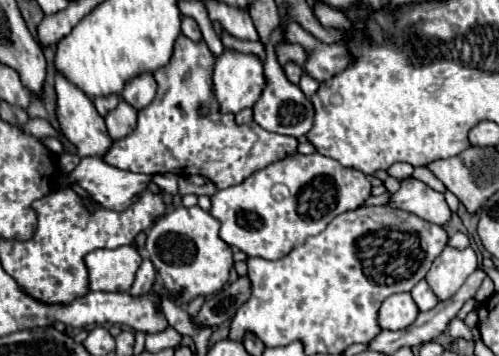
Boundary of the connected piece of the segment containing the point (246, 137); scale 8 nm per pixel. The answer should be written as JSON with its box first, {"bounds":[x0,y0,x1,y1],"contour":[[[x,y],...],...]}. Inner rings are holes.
{"bounds":[104,35,298,189],"contour":[[[180,35],[174,45],[174,55],[166,67],[160,67],[154,77],[158,81],[158,95],[154,101],[138,111],[136,129],[112,143],[104,161],[134,173],[176,173],[202,175],[210,179],[216,189],[226,189],[242,183],[254,171],[298,153],[298,139],[270,133],[256,123],[236,125],[234,115],[222,113],[214,95],[212,73],[216,57],[206,41],[192,43]]]}

